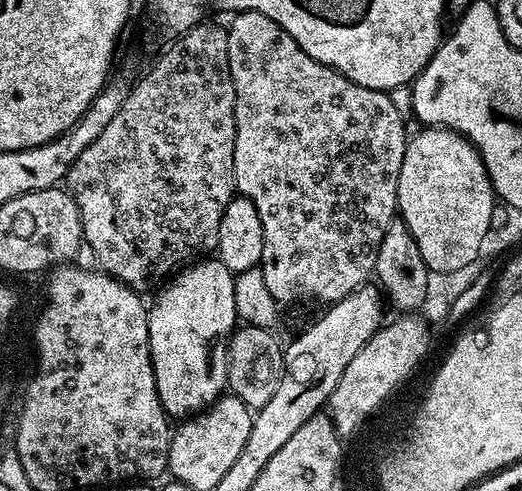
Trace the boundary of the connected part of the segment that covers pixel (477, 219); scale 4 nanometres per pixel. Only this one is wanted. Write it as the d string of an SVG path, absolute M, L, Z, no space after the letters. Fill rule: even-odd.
M424 126L417 135L407 140L405 157L401 161L401 173L397 181L397 215L408 226L417 241L429 271L450 273L480 258L481 243L491 228L493 209L497 204L494 185L479 155L479 148L465 135L459 135L448 127Z

